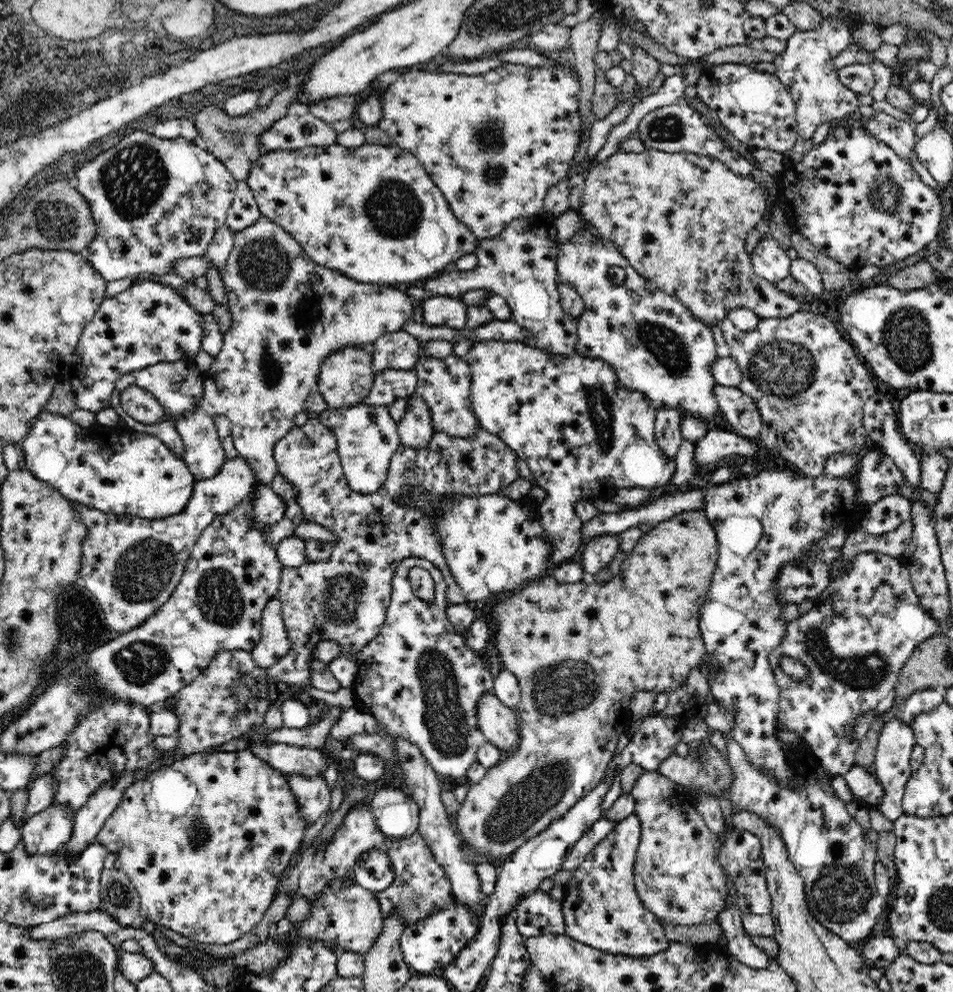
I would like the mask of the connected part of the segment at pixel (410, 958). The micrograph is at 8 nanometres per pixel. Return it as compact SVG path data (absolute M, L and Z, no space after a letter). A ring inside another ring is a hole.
M454 902L450 908L436 912L424 920L418 920L410 926L404 926L400 936L400 948L404 954L404 962L418 974L436 974L444 966L452 964L460 950L470 944L470 940L480 932L480 920L468 910L464 902Z

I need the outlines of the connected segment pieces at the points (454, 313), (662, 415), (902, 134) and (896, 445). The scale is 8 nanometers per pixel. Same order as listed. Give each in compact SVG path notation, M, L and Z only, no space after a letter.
M434 296L422 302L424 326L448 326L448 328L464 328L466 326L466 304L460 304L458 298Z
M662 408L656 414L656 444L668 458L676 458L680 446L682 446L682 432L680 432L680 420L682 412L674 412L672 408Z
M878 112L878 116L868 122L870 124L866 124L866 130L870 130L874 138L884 142L894 154L898 154L898 158L904 158L904 162L914 162L918 140L908 122L896 120L884 112Z
M876 392L866 404L864 404L864 428L872 436L874 446L880 446L894 464L902 470L906 486L910 486L914 492L922 490L922 474L920 474L920 458L912 450L912 446L904 440L898 422L898 416L892 408L894 402L886 400L880 392Z

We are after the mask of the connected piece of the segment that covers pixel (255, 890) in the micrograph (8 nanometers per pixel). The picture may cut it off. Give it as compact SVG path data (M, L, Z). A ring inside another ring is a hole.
M238 750L238 752L224 752L224 754L192 754L184 760L172 762L170 766L158 768L152 774L146 774L142 780L132 782L132 786L128 786L128 790L124 792L120 806L104 822L102 830L96 836L96 842L102 844L104 848L108 848L110 854L118 854L118 860L122 864L120 868L128 874L128 878L132 880L132 884L140 896L140 906L142 906L140 914L144 918L144 924L146 924L146 916L148 916L154 922L164 924L166 928L186 936L188 940L224 946L224 944L232 944L232 942L240 940L244 934L254 930L256 924L262 922L264 914L268 912L268 908L272 906L272 902L278 896L278 880L284 874L284 870L290 866L290 860L296 854L296 850L302 846L306 830L308 830L308 826L300 816L298 800L290 790L286 774L274 770L268 762L260 760L252 752Z

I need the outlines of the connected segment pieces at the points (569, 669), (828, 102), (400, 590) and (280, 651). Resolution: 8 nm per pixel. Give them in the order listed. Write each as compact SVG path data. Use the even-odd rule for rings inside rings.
M704 510L680 512L678 516L674 516L670 520L662 520L658 526L652 526L652 530L646 532L640 538L640 542L636 544L636 548L626 556L626 560L622 562L620 574L614 580L606 582L604 586L590 582L590 580L578 582L578 584L560 584L552 576L542 576L540 580L532 580L528 586L524 586L518 592L514 592L512 596L508 596L506 600L500 600L490 610L490 620L494 624L494 646L496 646L498 658L502 660L502 668L510 676L514 676L520 684L518 686L520 706L514 712L518 716L522 744L518 746L516 754L510 754L500 764L492 766L488 770L488 774L484 776L484 780L480 780L478 784L472 784L466 802L458 806L458 816L454 816L454 820L458 822L458 832L460 832L458 838L470 848L472 864L474 862L498 862L498 860L502 862L502 858L506 858L508 854L514 854L514 850L518 850L522 844L526 844L526 840L532 840L534 836L544 832L554 820L560 820L568 810L572 810L578 804L578 800L582 800L590 790L594 790L602 782L602 778L614 758L614 752L618 748L618 738L622 734L628 734L628 730L632 726L632 710L630 710L632 698L638 692L670 696L672 692L676 692L678 688L688 684L690 672L694 668L700 668L704 664L704 660L708 660L704 638L700 636L700 610L704 608L704 602L708 600L716 562L718 562L718 538L716 538L716 530L710 524L706 512Z
M836 18L836 20L828 20L824 26L818 26L816 30L806 30L806 32L798 30L794 36L788 38L786 52L778 54L774 60L776 76L788 88L796 104L798 138L806 142L814 140L814 134L822 124L832 124L834 120L858 116L858 110L862 106L858 94L840 82L838 70L832 62L848 46L850 46L850 28L846 22L840 22Z
M408 558L404 560L396 574L394 574L394 594L392 594L392 604L388 608L388 620L382 626L380 636L372 640L368 646L356 654L356 666L358 666L358 676L352 682L352 696L354 696L354 710L374 714L376 724L380 734L388 736L390 740L394 738L404 738L408 744L416 746L418 752L426 758L428 764L438 774L452 776L466 780L466 772L472 764L476 764L478 748L486 744L486 736L478 730L478 704L480 696L484 694L496 694L494 692L494 678L490 676L490 670L486 670L484 660L468 646L464 644L464 636L458 634L448 620L448 596L446 596L448 584L444 580L444 574L438 566L434 566L430 560L422 558ZM414 568L424 568L432 574L434 578L434 602L418 598L414 594L412 582L410 582L410 572Z
M278 598L266 602L266 610L262 616L262 640L252 652L252 662L268 672L276 662L286 658L294 650L294 644L288 636L284 614L282 614L282 602Z

